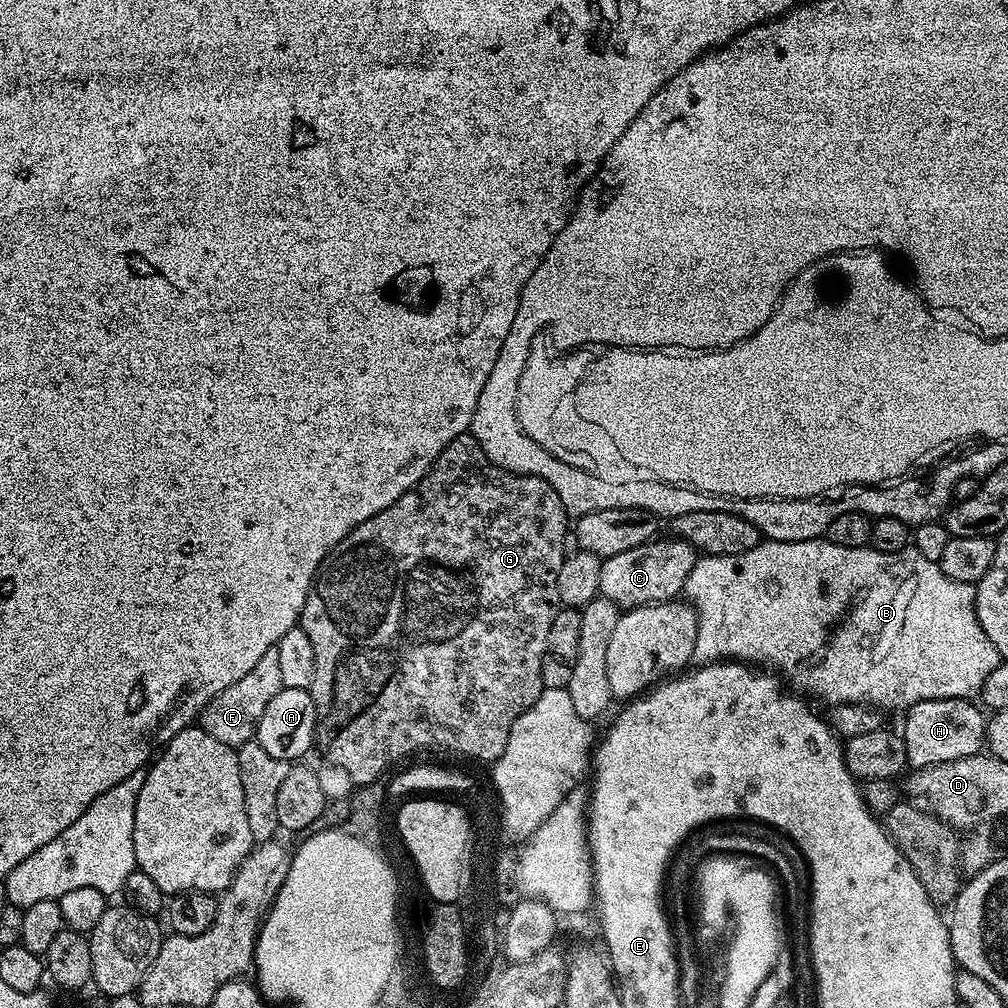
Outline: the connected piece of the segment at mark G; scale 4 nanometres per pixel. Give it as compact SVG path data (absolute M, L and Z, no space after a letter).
M471 431L454 438L413 488L406 490L398 502L386 506L386 510L374 514L374 518L366 518L366 522L346 534L338 546L330 549L316 571L298 626L306 630L306 638L310 638L310 646L314 646L314 682L310 691L316 711L314 744L321 756L346 770L356 786L374 785L372 783L395 760L423 748L437 748L468 760L481 760L485 766L498 760L506 748L515 720L525 709L534 706L545 689L542 658L546 654L546 637L554 623L554 614L562 607L558 598L558 570L562 570L567 544L570 544L570 517L562 506L562 498L558 498L558 490L554 490L550 482L537 476L519 476L502 470L502 466L494 466Z

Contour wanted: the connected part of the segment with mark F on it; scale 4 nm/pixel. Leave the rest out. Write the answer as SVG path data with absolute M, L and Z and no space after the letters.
M274 647L266 650L265 654L258 658L258 663L244 677L238 678L234 686L226 686L226 690L219 692L206 705L198 717L199 727L204 729L206 734L210 734L210 738L218 738L218 742L224 745L235 749L241 748L246 741L255 737L258 722L262 722L266 705L283 689L278 650Z

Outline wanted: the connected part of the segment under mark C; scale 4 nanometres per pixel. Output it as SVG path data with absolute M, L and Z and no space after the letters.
M653 538L647 540L642 546L634 546L634 550L625 550L622 554L603 557L600 595L610 602L614 602L616 607L621 610L641 608L647 604L661 604L667 600L677 599L683 593L686 578L690 578L690 570L694 570L698 553L696 547L688 540L679 538L660 539Z

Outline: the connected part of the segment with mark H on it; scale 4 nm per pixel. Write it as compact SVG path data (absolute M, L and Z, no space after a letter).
M938 698L923 700L907 709L902 727L906 742L908 768L929 768L942 762L954 762L958 758L977 755L986 744L986 716L975 708L972 700Z

